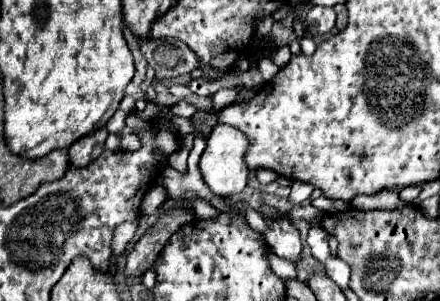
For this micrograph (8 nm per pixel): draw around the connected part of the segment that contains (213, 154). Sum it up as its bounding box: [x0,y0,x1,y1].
[198,124,248,198]

